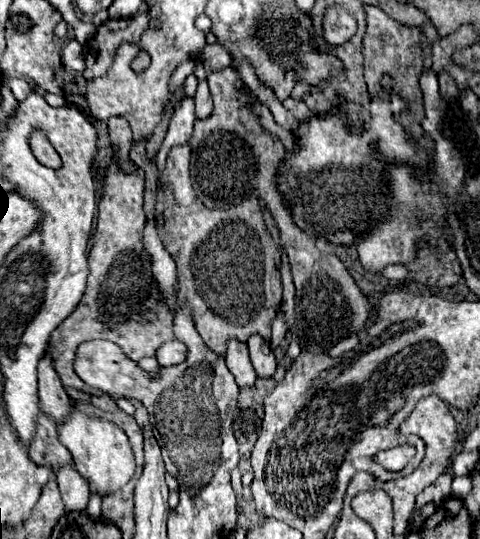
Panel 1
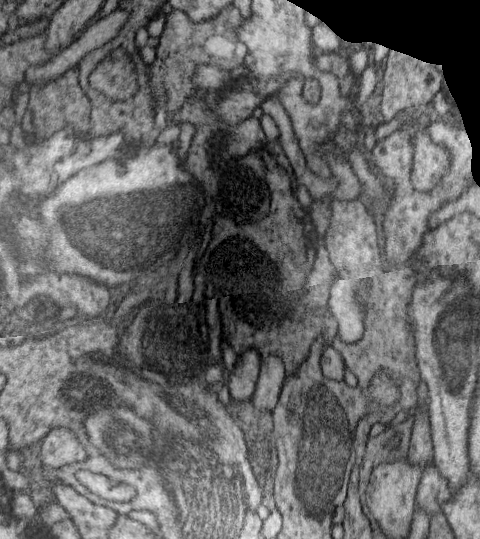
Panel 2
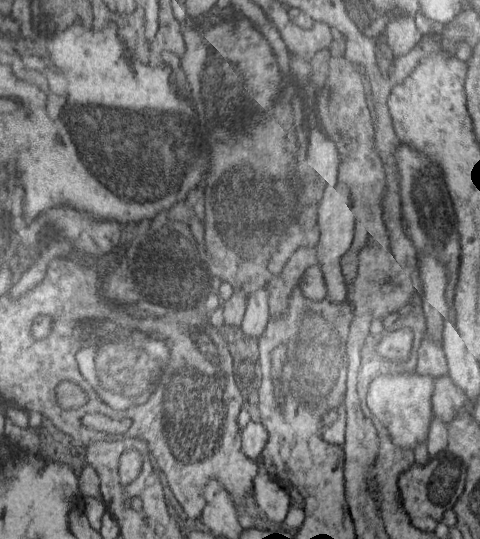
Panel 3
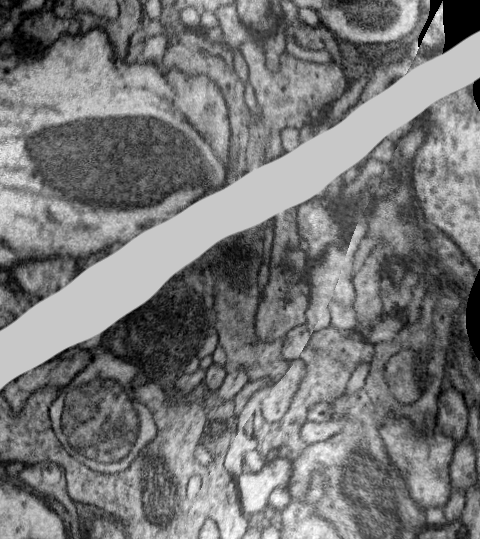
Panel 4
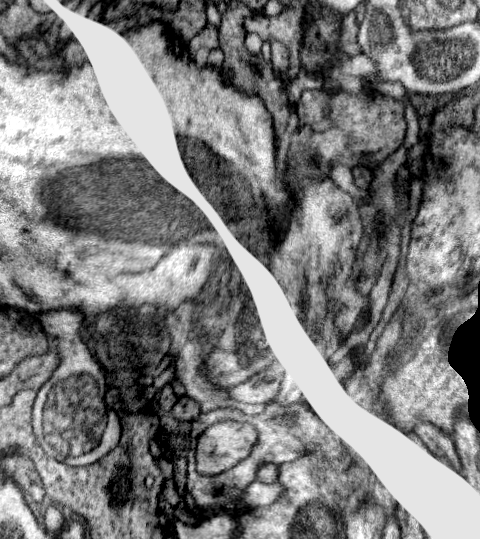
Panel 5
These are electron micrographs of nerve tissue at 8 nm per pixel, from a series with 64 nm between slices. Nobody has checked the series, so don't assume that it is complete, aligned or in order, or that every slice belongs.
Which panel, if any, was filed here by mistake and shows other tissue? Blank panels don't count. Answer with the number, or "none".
none

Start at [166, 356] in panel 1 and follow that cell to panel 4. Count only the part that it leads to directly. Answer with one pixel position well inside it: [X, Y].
[296, 344]

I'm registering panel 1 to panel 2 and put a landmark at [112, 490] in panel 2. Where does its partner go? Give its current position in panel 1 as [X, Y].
[387, 462]

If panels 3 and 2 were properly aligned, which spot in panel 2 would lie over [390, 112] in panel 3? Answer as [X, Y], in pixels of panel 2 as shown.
[407, 258]

